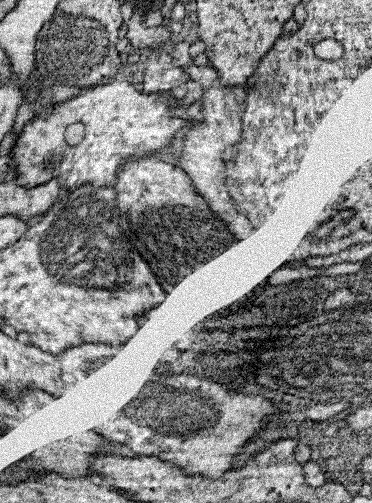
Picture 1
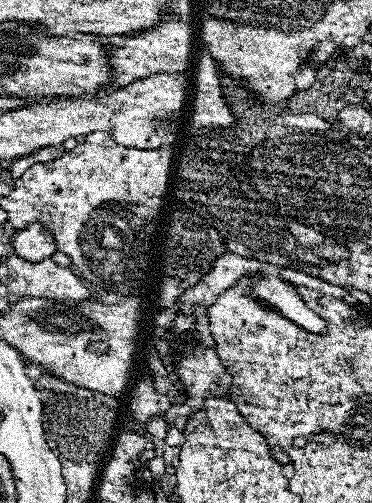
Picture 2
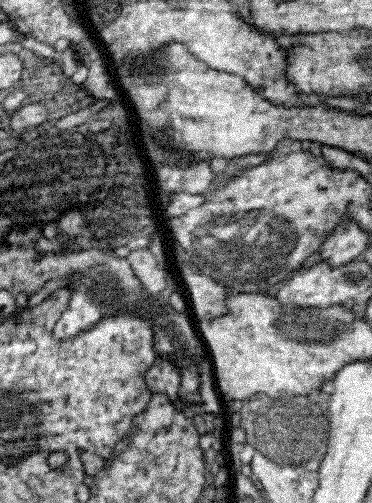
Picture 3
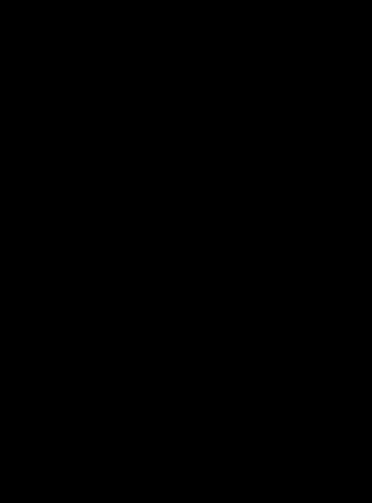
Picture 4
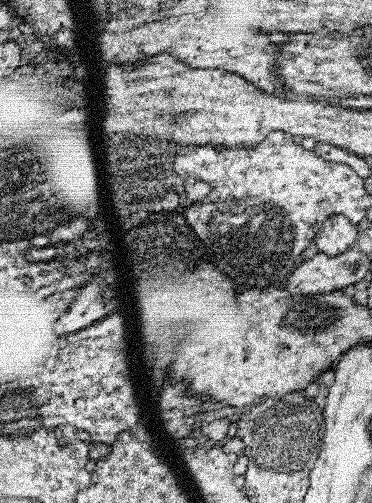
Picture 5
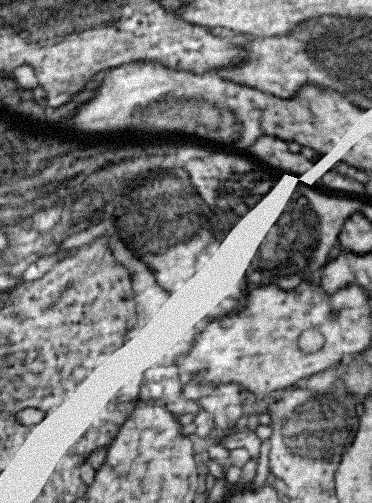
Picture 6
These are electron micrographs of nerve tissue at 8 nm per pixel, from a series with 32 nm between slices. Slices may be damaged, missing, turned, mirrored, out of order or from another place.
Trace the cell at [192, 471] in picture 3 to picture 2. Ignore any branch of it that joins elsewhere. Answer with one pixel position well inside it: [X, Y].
[239, 499]

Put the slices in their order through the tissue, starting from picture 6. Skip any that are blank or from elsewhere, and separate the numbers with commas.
6, 1, 2, 5, 3

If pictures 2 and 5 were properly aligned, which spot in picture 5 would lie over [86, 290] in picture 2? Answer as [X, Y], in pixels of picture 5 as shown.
[288, 283]

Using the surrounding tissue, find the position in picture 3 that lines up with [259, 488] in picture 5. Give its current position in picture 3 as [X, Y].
[264, 479]

